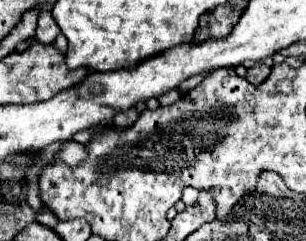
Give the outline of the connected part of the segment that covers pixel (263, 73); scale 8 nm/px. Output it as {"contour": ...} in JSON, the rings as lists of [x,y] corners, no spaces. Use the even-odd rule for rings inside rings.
{"contour":[[[260,61],[260,63],[254,63],[254,65],[248,69],[246,79],[248,79],[248,83],[252,83],[252,85],[260,85],[268,75],[270,75],[270,67]]]}

